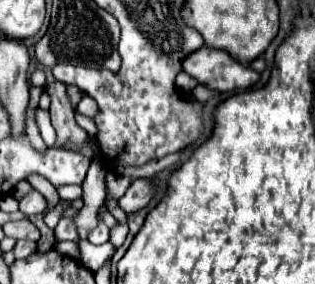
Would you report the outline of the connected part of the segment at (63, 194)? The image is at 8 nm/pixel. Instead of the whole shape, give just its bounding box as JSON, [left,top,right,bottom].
[58,187,84,201]

